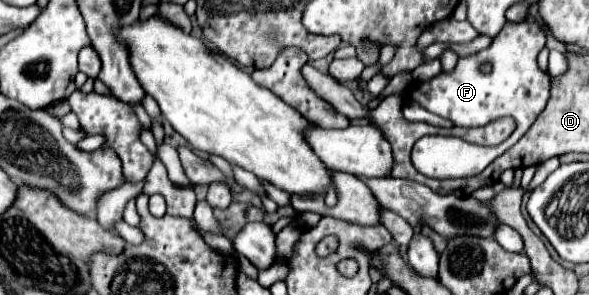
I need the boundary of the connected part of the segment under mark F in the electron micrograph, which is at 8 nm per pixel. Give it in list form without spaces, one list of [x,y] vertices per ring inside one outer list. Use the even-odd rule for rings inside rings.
[[[506,22],[502,32],[494,38],[492,46],[470,56],[460,56],[452,72],[440,72],[432,80],[418,82],[408,92],[408,98],[418,102],[428,112],[450,118],[456,126],[480,128],[498,118],[510,116],[516,120],[514,132],[506,138],[506,148],[510,148],[522,134],[530,128],[536,116],[546,108],[550,98],[550,78],[544,74],[536,58],[546,44],[544,30],[534,22]],[[480,62],[492,62],[492,72],[482,74],[478,70]]]

